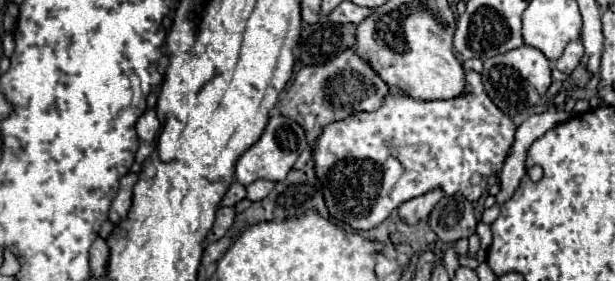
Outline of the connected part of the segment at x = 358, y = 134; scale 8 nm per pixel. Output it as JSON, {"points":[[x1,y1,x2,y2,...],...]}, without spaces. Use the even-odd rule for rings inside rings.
{"points":[[466,71,464,79,466,91,458,97,420,101,390,89,378,111,358,111,322,127,312,161,330,217,356,231,368,231,404,201,432,189,442,189,448,197,462,195,468,201,484,195,488,179,502,169,516,127,490,101,476,71]]}

